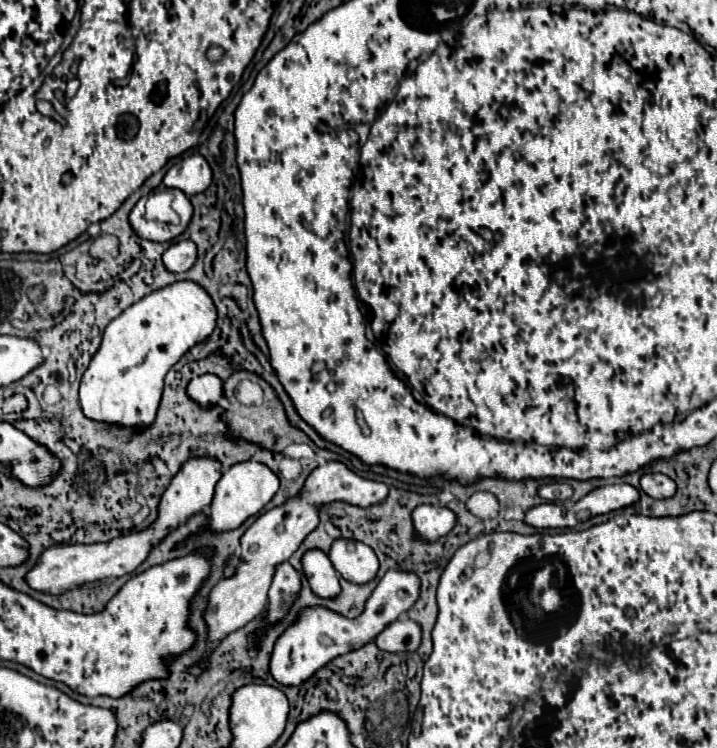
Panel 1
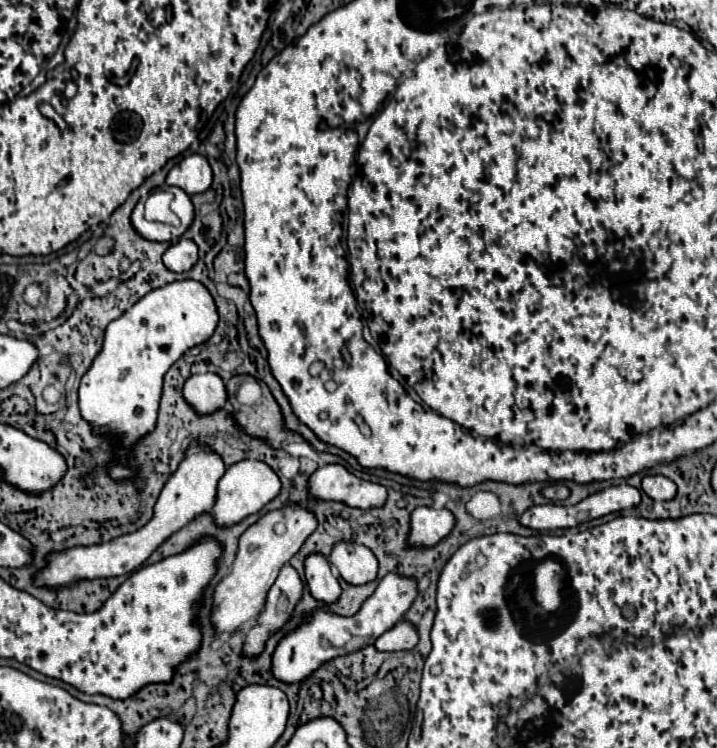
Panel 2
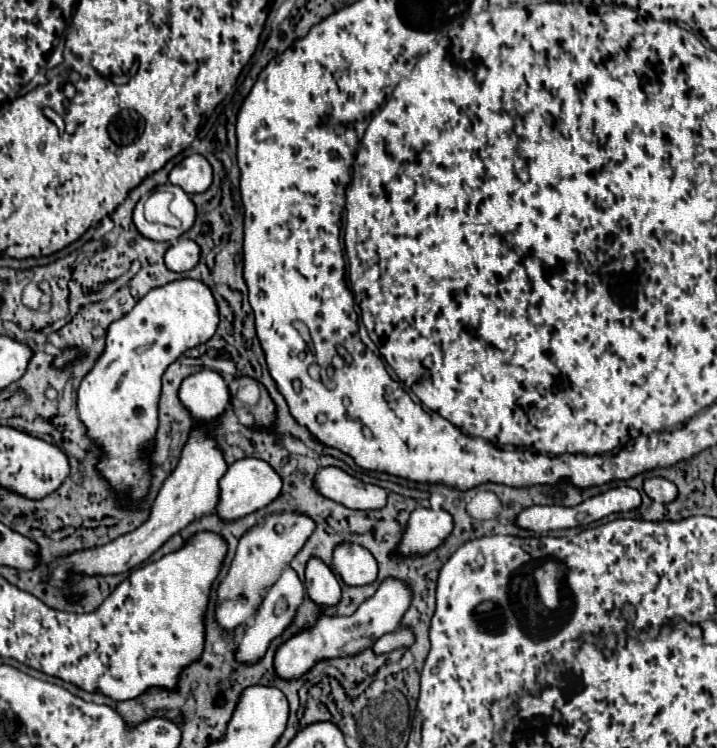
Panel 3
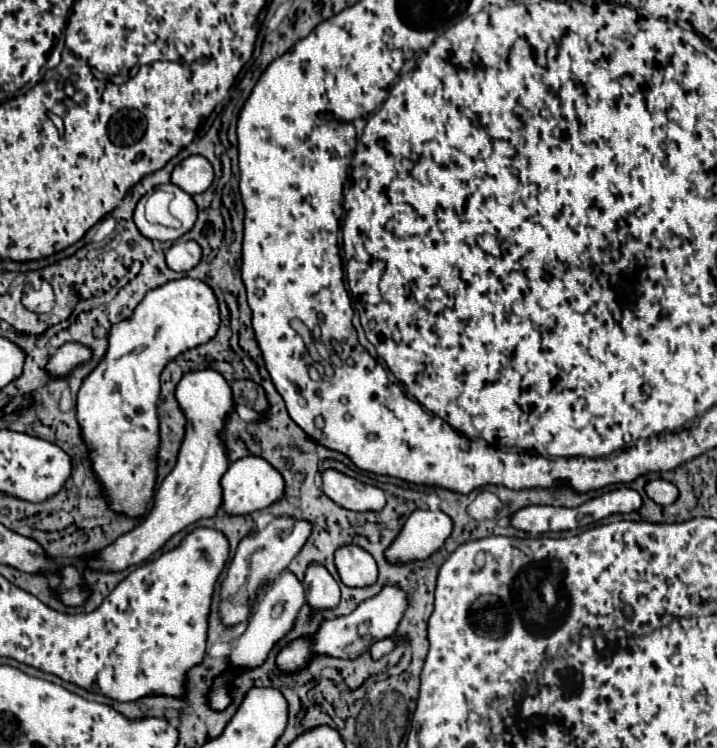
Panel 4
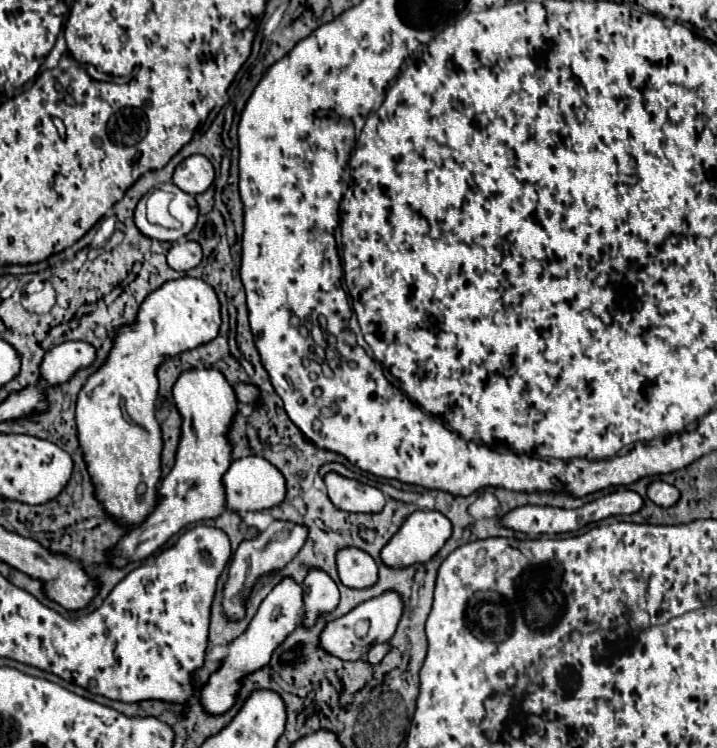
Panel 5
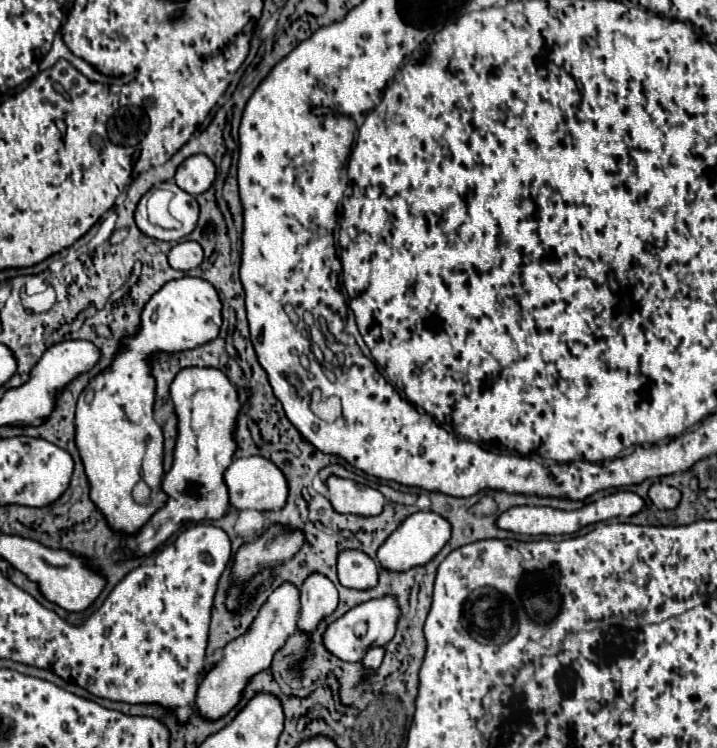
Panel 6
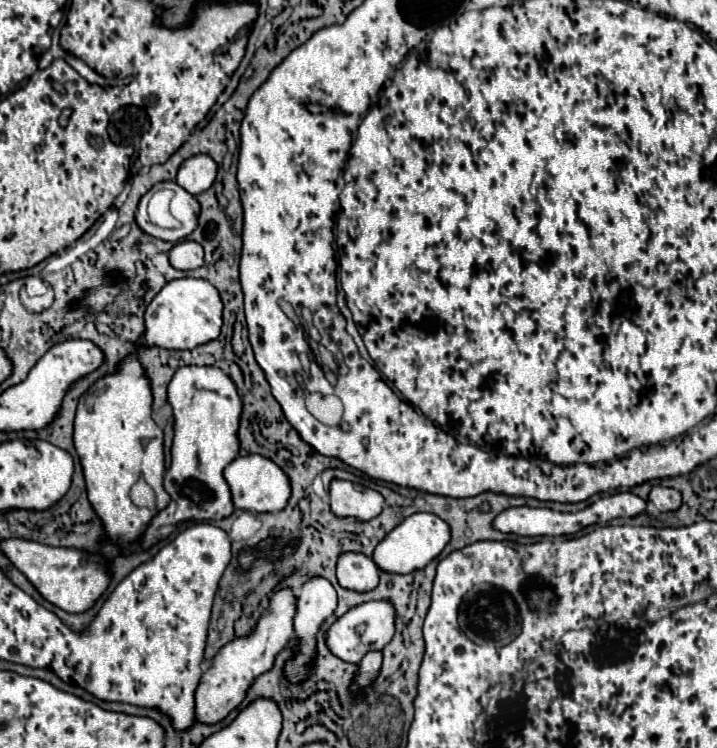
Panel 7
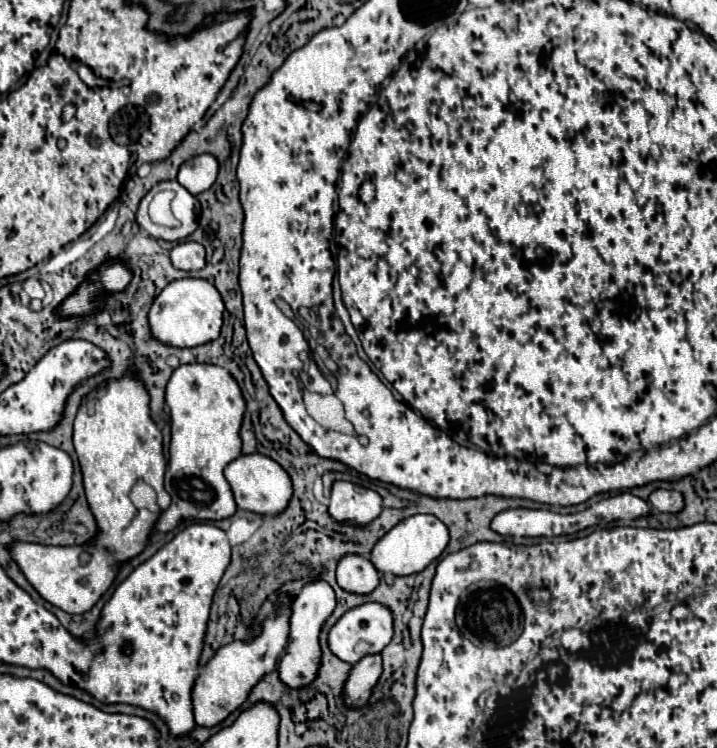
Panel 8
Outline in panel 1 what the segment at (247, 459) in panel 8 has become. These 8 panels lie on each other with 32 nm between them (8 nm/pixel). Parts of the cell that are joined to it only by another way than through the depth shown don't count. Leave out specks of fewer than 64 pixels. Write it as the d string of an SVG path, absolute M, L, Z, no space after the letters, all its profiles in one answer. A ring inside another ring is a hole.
M246 460L230 466L230 470L216 484L216 494L208 512L210 528L214 528L216 532L238 528L248 516L258 514L274 498L278 486L280 486L278 476L266 464L260 464L256 460Z

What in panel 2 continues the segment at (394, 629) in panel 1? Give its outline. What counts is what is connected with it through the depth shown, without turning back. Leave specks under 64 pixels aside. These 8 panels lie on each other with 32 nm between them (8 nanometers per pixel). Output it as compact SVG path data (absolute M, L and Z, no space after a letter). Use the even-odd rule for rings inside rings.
M398 622L392 630L384 632L376 642L374 648L378 652L396 652L396 650L412 650L418 642L416 628L410 622Z

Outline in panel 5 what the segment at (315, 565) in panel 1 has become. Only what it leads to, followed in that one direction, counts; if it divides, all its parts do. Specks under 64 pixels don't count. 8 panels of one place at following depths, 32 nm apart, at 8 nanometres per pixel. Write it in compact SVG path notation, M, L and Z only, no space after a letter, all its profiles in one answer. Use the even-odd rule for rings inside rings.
M310 570L306 580L302 582L302 590L304 590L302 626L306 628L312 628L322 614L332 612L338 606L340 600L338 586L322 570Z

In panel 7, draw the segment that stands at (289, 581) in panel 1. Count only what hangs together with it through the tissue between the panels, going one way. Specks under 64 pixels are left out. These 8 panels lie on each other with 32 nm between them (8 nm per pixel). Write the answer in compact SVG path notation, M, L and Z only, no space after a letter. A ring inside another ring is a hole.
M290 588L278 590L270 598L270 610L258 620L256 630L246 638L236 638L228 642L214 660L202 672L202 678L196 688L196 722L200 724L216 724L224 720L238 704L246 698L252 680L260 676L260 672L270 672L276 656L286 648L292 638L292 618L296 608L296 596Z

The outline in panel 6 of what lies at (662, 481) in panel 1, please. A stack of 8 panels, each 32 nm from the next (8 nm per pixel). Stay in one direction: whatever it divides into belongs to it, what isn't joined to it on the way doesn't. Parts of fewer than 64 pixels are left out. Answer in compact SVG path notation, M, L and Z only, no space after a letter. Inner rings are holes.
M654 484L648 492L648 498L652 500L652 504L658 510L672 510L680 504L680 492L672 486L664 486L664 484Z

